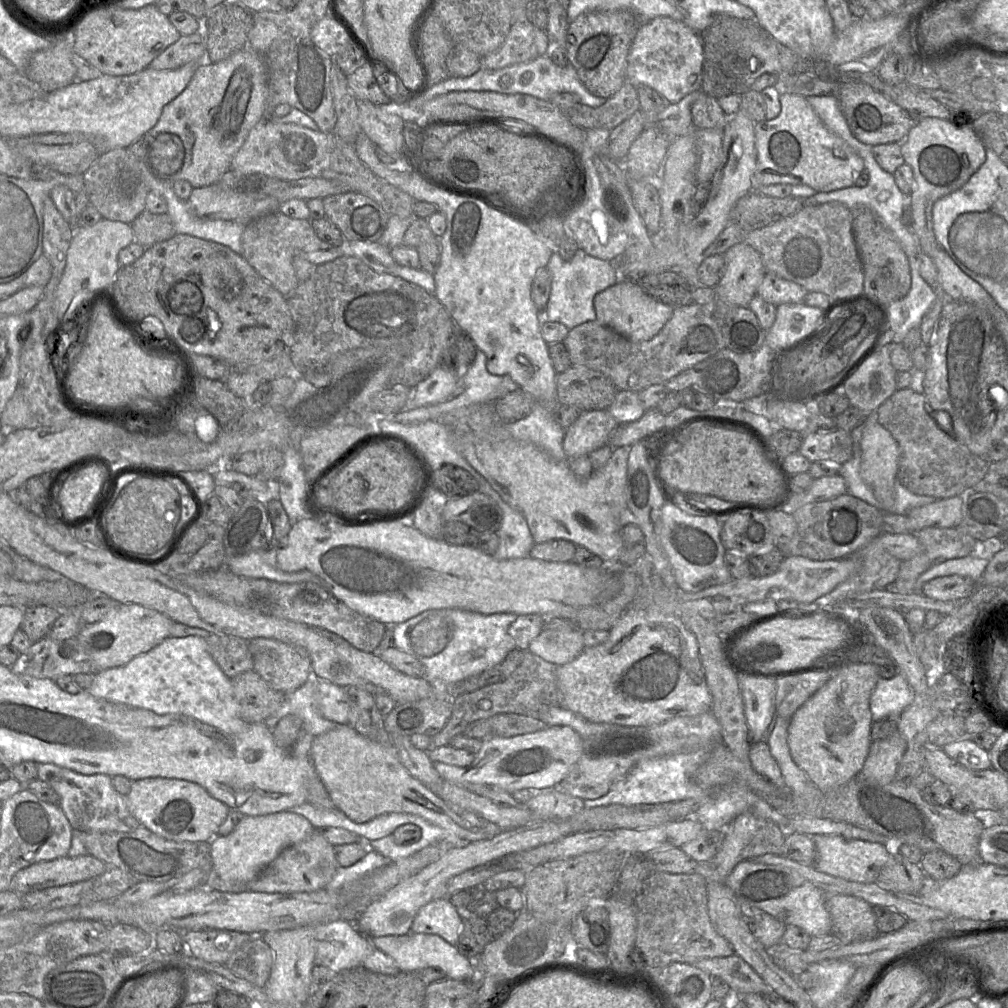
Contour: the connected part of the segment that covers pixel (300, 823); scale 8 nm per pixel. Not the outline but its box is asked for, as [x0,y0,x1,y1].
[211,810,314,883]

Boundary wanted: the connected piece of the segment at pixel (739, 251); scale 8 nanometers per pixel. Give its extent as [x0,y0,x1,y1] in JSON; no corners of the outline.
[715,240,766,307]

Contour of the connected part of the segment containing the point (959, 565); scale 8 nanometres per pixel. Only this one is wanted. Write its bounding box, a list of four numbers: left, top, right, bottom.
[916,555,989,592]

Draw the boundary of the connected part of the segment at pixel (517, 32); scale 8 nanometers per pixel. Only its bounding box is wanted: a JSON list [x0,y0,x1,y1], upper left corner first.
[481,17,551,70]

